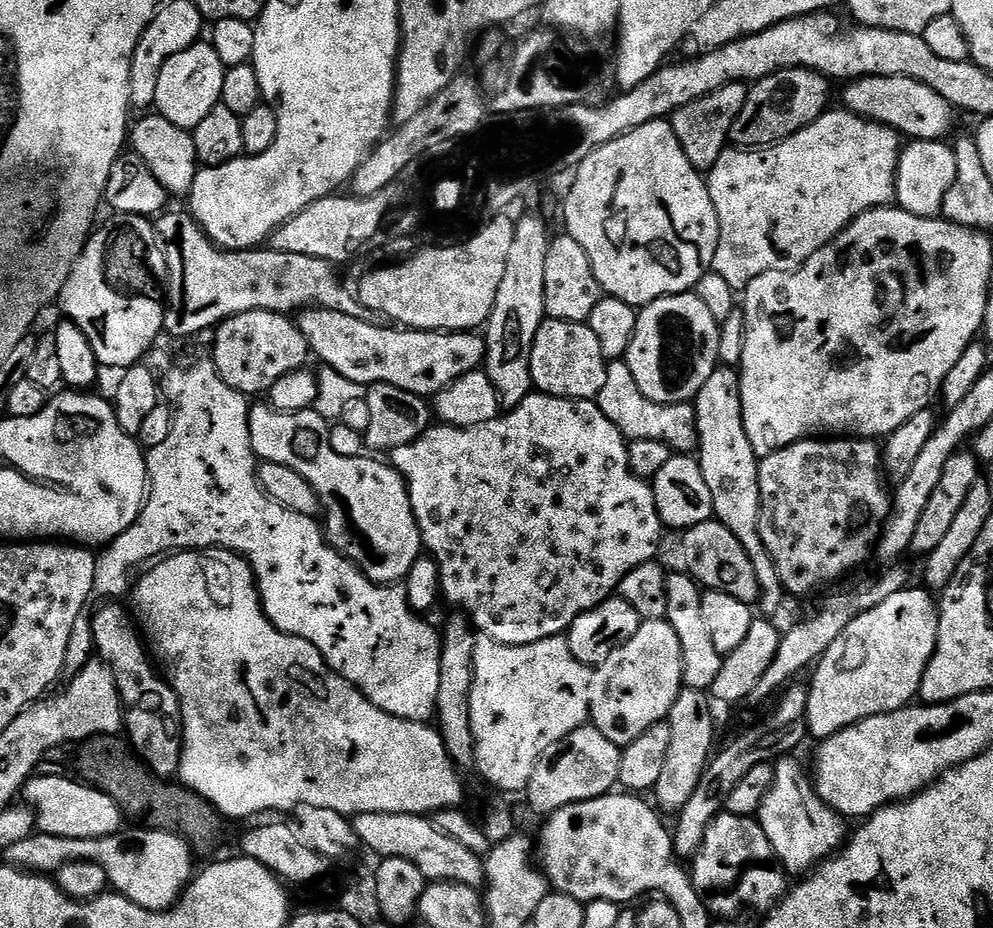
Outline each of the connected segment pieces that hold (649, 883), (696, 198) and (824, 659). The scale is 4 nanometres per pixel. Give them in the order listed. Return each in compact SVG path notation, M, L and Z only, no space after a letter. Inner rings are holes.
M611 792L606 795L599 796L596 799L587 800L584 803L572 803L570 806L562 807L556 812L551 813L545 820L547 820L541 834L540 834L540 844L538 840L538 862L541 871L545 875L545 879L548 880L549 885L558 892L566 893L567 896L574 897L575 900L583 904L589 904L596 902L598 900L608 900L610 902L615 902L616 904L622 906L625 905L624 902L630 902L634 898L640 897L646 892L656 892L658 891L658 882L662 880L662 868L658 862L646 862L648 858L642 858L642 864L640 864L640 854L650 854L650 848L674 848L673 835L666 828L663 822L660 820L661 815L657 812L657 809L649 802L649 804L642 800L641 795L632 792Z
M661 119L646 123L632 131L594 149L585 160L575 169L575 182L571 193L563 199L565 233L574 237L587 252L591 266L601 289L609 296L624 300L628 305L641 308L652 304L659 297L672 296L674 293L688 292L695 289L698 281L715 265L717 246L720 241L720 223L718 222L717 208L710 198L710 190L705 177L692 165L690 158L682 150L678 138L674 134L671 123Z
M919 587L903 588L898 594L886 598L886 602L874 606L874 610L866 610L858 618L854 618L850 626L846 626L846 630L838 634L834 646L830 646L830 650L826 650L826 654L820 657L811 673L812 684L807 685L807 731L812 736L833 736L846 726L857 724L859 720L865 720L874 714L907 708L917 699L920 683L926 674L926 666L936 653L940 621L937 597L927 587Z

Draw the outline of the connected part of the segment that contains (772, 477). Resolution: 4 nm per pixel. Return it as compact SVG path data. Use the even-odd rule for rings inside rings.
M809 438L760 460L760 537L789 593L804 596L823 584L832 584L854 571L871 552L873 555L892 510L884 484L882 448L872 438Z

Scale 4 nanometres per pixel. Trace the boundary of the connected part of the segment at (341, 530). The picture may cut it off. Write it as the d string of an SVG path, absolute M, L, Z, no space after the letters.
M253 403L248 413L250 426L250 442L252 450L261 461L280 463L294 470L302 478L309 480L316 492L325 492L332 511L326 514L327 531L332 531L330 543L347 559L355 562L360 571L381 586L396 586L405 579L408 571L414 566L416 559L422 556L420 527L416 524L416 515L408 497L408 484L404 477L392 467L391 463L361 454L354 458L342 458L342 454L334 454L334 446L330 446L328 437L329 421L324 420L315 410L306 412L280 412L271 403Z

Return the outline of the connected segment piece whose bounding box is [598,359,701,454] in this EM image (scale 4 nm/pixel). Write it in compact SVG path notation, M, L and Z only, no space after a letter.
M623 359L611 361L606 370L606 386L602 386L598 397L600 408L618 426L618 430L629 441L653 440L662 442L676 454L692 454L697 451L701 438L696 433L696 409L691 403L659 404L638 390L630 374L630 366Z

